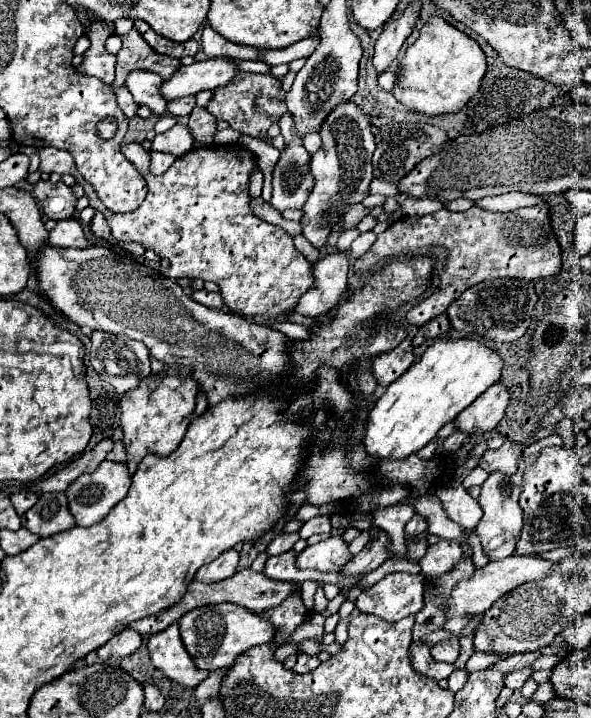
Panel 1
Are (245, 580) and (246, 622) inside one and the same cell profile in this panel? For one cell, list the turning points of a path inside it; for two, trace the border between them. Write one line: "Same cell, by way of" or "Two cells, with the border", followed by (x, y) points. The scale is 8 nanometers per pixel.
Two cells, with the border (178, 623), (181, 617), (184, 617), (193, 609), (198, 609), (205, 605), (228, 602), (257, 613)

